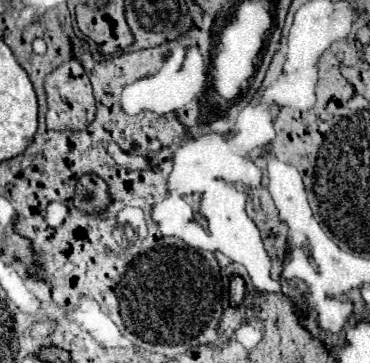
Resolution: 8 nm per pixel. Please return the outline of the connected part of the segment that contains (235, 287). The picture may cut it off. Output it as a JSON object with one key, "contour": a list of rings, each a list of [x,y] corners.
{"contour":[[[234,275],[232,283],[230,283],[230,301],[232,301],[232,305],[238,307],[242,303],[242,297],[244,297],[244,279],[240,275]]]}

